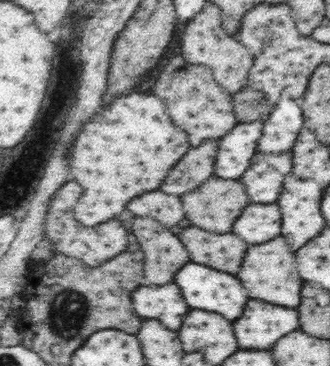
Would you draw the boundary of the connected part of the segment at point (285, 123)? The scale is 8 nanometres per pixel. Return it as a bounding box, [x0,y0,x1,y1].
[258,100,304,154]

